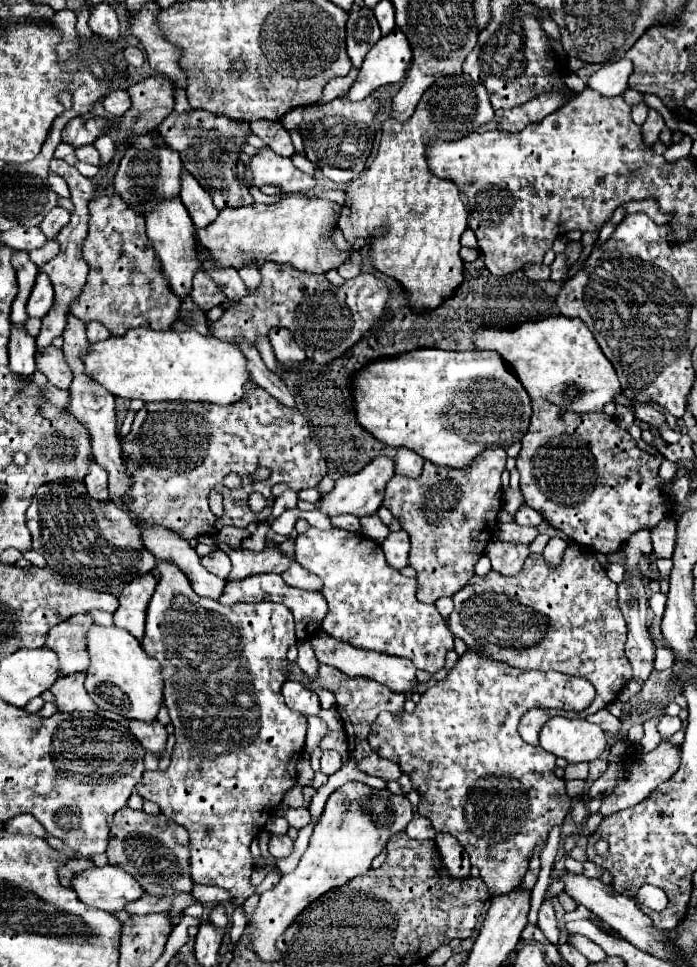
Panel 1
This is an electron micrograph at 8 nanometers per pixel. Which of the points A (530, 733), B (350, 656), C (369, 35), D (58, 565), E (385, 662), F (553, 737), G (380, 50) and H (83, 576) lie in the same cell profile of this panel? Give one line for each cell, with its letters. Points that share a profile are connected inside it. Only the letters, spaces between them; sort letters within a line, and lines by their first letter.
A
B E
C
D H
F
G

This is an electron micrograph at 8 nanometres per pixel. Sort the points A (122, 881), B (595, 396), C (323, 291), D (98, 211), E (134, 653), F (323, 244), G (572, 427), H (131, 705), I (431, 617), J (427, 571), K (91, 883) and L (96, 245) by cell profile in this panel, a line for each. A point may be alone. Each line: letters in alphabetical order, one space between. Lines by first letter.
A K
B
C
D L
E H
F
G
I
J

